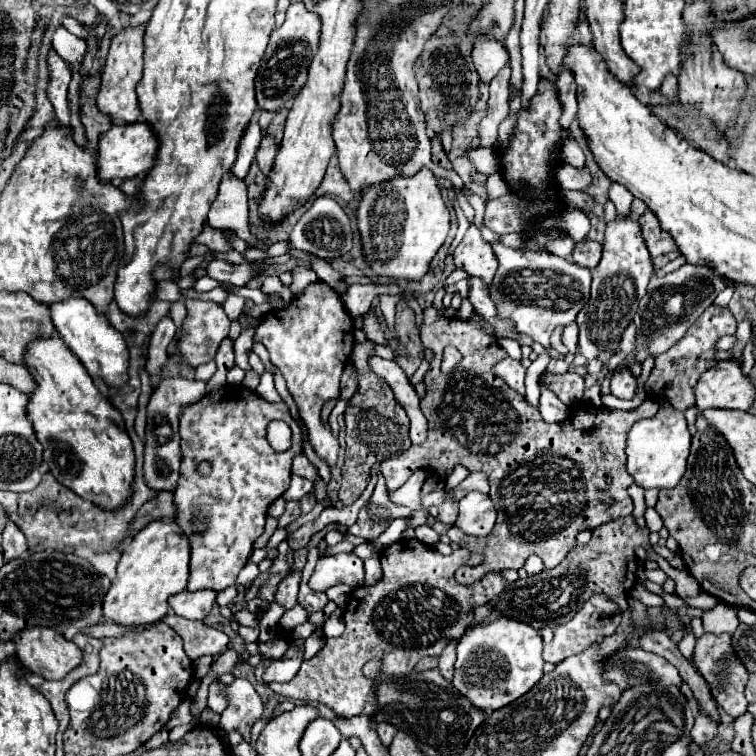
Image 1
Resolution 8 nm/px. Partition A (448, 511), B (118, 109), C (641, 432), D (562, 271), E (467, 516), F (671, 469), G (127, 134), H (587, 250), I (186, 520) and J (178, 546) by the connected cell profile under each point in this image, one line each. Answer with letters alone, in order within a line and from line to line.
A
B
C F
D
E
G
H
I
J

